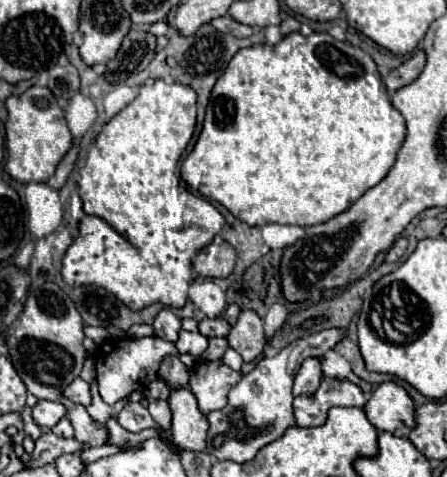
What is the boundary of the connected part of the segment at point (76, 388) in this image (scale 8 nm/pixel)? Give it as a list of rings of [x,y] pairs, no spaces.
[[[76,378],[76,380],[64,390],[64,396],[68,396],[72,402],[82,404],[82,406],[90,406],[90,402],[92,402],[90,384],[84,382],[82,378]]]

